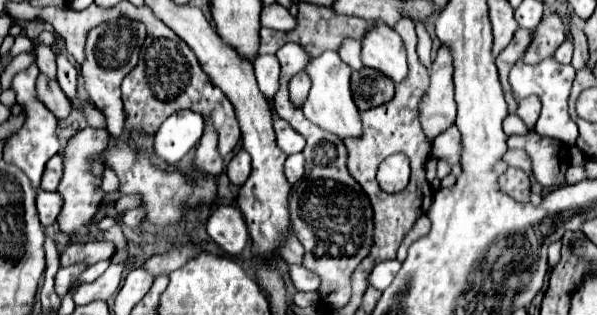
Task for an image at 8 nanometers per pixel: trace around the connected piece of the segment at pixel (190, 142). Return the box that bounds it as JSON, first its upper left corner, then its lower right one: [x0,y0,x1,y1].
[153,111,203,165]

